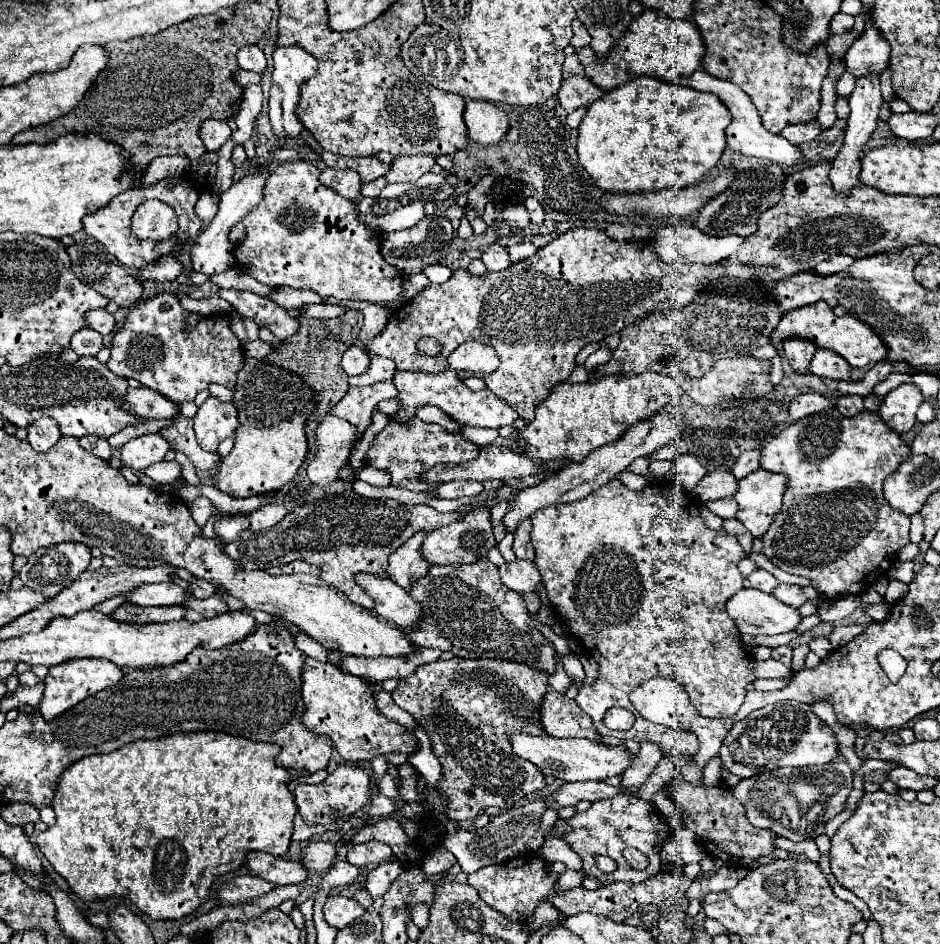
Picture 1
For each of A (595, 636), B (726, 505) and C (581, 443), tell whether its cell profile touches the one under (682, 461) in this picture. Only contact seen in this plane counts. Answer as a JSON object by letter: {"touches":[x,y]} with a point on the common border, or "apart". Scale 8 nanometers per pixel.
{"A":{"touches":[680,485]},"B":"apart","C":"apart"}

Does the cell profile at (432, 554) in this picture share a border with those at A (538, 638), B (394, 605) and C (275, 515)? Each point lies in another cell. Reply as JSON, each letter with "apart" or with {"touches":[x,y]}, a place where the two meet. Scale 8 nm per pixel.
{"A":{"touches":[458,563]},"B":"apart","C":"apart"}

